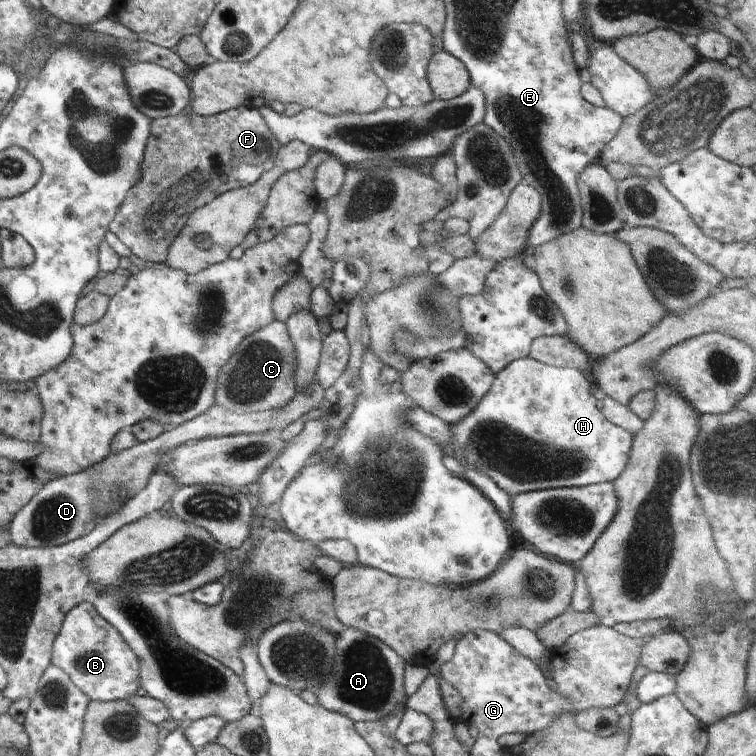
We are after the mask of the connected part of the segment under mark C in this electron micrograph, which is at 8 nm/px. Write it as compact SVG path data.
M273 321L240 342L236 352L220 368L214 384L214 402L241 413L284 408L296 396L296 352L284 322Z

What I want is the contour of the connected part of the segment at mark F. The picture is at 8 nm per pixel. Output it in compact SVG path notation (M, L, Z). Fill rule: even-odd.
M238 106L233 110L209 116L195 116L187 109L176 116L152 119L150 138L146 142L144 160L140 166L140 182L128 190L114 220L108 224L108 231L112 232L132 255L153 263L166 263L168 248L183 230L188 216L220 194L249 186L259 180L264 172L274 166L280 146L256 108Z

